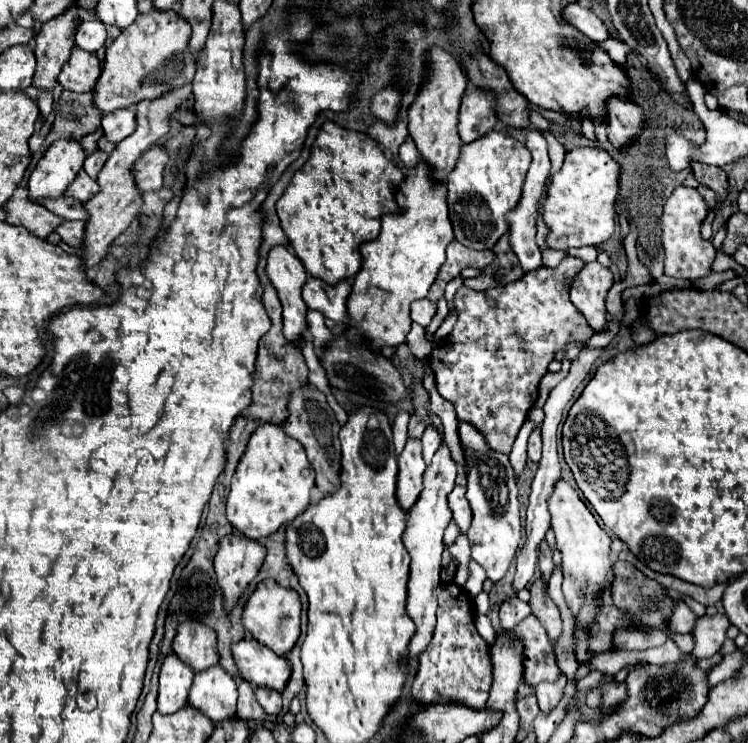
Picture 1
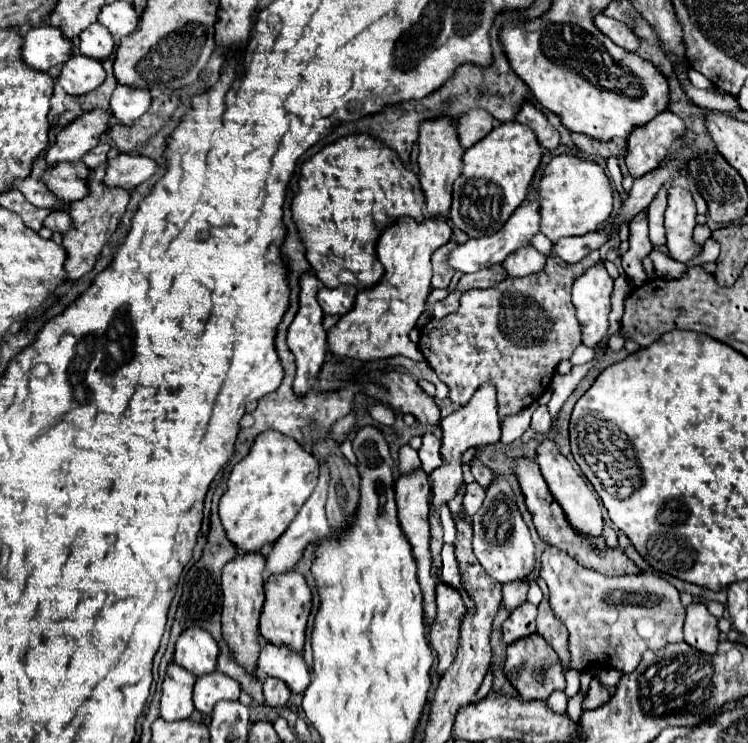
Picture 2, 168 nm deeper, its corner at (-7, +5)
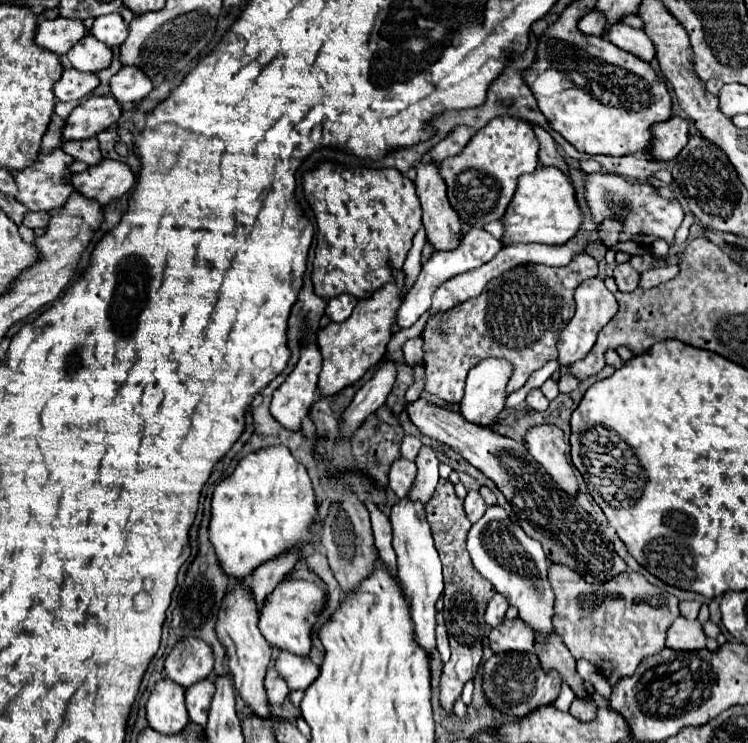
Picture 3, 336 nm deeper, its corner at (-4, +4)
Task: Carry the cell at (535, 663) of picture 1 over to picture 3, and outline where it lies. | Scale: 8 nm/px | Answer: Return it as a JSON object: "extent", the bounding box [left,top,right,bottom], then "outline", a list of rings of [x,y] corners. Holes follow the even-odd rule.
{"extent":[483,653,561,717],"outline":[[[497,653],[485,663],[483,671],[483,689],[487,699],[493,707],[513,717],[523,717],[541,705],[551,705],[559,695],[561,683],[561,675],[543,671],[537,655],[533,653]]]}

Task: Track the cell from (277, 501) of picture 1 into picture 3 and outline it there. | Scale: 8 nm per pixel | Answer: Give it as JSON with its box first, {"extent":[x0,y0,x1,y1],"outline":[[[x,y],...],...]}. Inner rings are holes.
{"extent":[209,445,315,579],"outline":[[[273,445],[269,449],[259,449],[243,457],[237,463],[235,471],[215,487],[211,499],[209,539],[223,565],[223,571],[229,577],[243,579],[263,561],[281,555],[285,549],[293,545],[305,543],[309,537],[309,523],[313,519],[313,513],[315,513],[315,493],[305,465],[293,457],[289,447]]]}

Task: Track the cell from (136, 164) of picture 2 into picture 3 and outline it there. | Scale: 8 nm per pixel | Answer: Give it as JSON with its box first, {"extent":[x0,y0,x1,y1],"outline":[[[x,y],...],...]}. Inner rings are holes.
{"extent":[71,159,135,205],"outline":[[[103,159],[85,173],[73,175],[71,185],[83,195],[97,199],[101,205],[107,205],[125,195],[135,185],[135,175],[127,163]]]}

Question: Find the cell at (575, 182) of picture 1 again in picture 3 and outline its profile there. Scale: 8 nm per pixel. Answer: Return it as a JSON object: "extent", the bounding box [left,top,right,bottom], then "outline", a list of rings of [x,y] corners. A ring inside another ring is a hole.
{"extent":[503,165,585,245],"outline":[[[539,165],[533,173],[519,177],[515,197],[509,203],[507,213],[503,217],[505,223],[503,245],[511,243],[561,245],[579,233],[583,217],[585,215],[577,203],[573,181],[561,169]]]}

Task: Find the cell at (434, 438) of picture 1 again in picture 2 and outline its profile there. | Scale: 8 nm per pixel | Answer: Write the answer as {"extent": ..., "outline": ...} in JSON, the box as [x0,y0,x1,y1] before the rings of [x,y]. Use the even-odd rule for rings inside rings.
{"extent":[418,434,442,474],"outline":[[[424,434],[422,436],[422,448],[418,450],[420,460],[422,460],[422,470],[426,474],[432,474],[436,468],[442,466],[442,454],[440,454],[440,440],[434,434]]]}

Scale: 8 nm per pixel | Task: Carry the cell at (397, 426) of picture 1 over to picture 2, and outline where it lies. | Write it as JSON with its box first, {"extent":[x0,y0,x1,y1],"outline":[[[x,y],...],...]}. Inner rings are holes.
{"extent":[398,446,420,474],"outline":[[[402,446],[400,448],[400,462],[398,462],[400,474],[410,474],[410,472],[416,472],[418,468],[420,468],[418,452],[412,450],[410,446]]]}

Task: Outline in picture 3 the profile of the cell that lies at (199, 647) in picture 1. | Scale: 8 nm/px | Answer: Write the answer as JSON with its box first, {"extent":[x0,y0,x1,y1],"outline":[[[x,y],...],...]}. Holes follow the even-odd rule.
{"extent":[165,637,213,687],"outline":[[[185,637],[165,659],[165,673],[171,681],[189,687],[201,679],[207,679],[213,671],[213,649],[197,639],[197,637]]]}

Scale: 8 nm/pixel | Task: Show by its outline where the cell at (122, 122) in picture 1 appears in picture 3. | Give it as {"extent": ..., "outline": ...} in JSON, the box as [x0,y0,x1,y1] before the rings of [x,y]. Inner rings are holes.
{"extent":[111,67,151,105],"outline":[[[121,67],[121,71],[111,77],[111,95],[119,105],[139,105],[151,93],[151,89],[151,79],[135,67]]]}

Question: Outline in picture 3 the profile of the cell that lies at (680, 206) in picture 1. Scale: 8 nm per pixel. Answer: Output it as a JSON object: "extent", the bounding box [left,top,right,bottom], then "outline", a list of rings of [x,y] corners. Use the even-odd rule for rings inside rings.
{"extent":[585,173,683,245],"outline":[[[591,173],[585,179],[587,191],[585,199],[595,215],[595,223],[601,223],[605,217],[625,217],[625,229],[621,233],[621,241],[637,239],[639,231],[653,231],[653,237],[665,239],[669,245],[675,241],[675,231],[683,223],[683,207],[677,199],[663,199],[655,193],[655,189],[647,183],[627,183],[619,175],[611,173]]]}

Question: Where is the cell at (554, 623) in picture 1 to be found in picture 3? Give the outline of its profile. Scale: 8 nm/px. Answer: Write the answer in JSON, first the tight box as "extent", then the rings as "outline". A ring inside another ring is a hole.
{"extent":[535,631,587,697],"outline":[[[553,631],[545,639],[547,641],[543,641],[543,643],[535,641],[535,651],[537,651],[537,657],[541,661],[541,667],[545,671],[549,671],[549,669],[559,671],[559,675],[575,691],[575,695],[585,697],[587,693],[583,687],[583,679],[575,671],[575,659],[569,653],[569,649],[565,649],[565,643],[561,641],[561,637]]]}

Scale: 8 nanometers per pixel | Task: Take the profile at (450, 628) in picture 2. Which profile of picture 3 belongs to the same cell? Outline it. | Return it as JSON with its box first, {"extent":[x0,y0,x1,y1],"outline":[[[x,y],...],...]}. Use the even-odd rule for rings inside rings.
{"extent":[436,627,449,663],"outline":[[[437,627],[436,649],[441,655],[441,661],[447,663],[449,661],[449,641],[447,641],[447,629],[445,627]]]}

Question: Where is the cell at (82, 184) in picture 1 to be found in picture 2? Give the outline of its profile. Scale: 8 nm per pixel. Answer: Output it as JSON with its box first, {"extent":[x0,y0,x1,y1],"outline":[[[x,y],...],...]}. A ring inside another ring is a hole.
{"extent":[40,160,90,206],"outline":[[[80,160],[78,162],[60,162],[60,164],[46,168],[40,180],[62,204],[68,206],[70,202],[84,198],[84,192],[86,192],[84,180],[86,180],[88,172],[90,172],[88,166],[84,166]]]}

